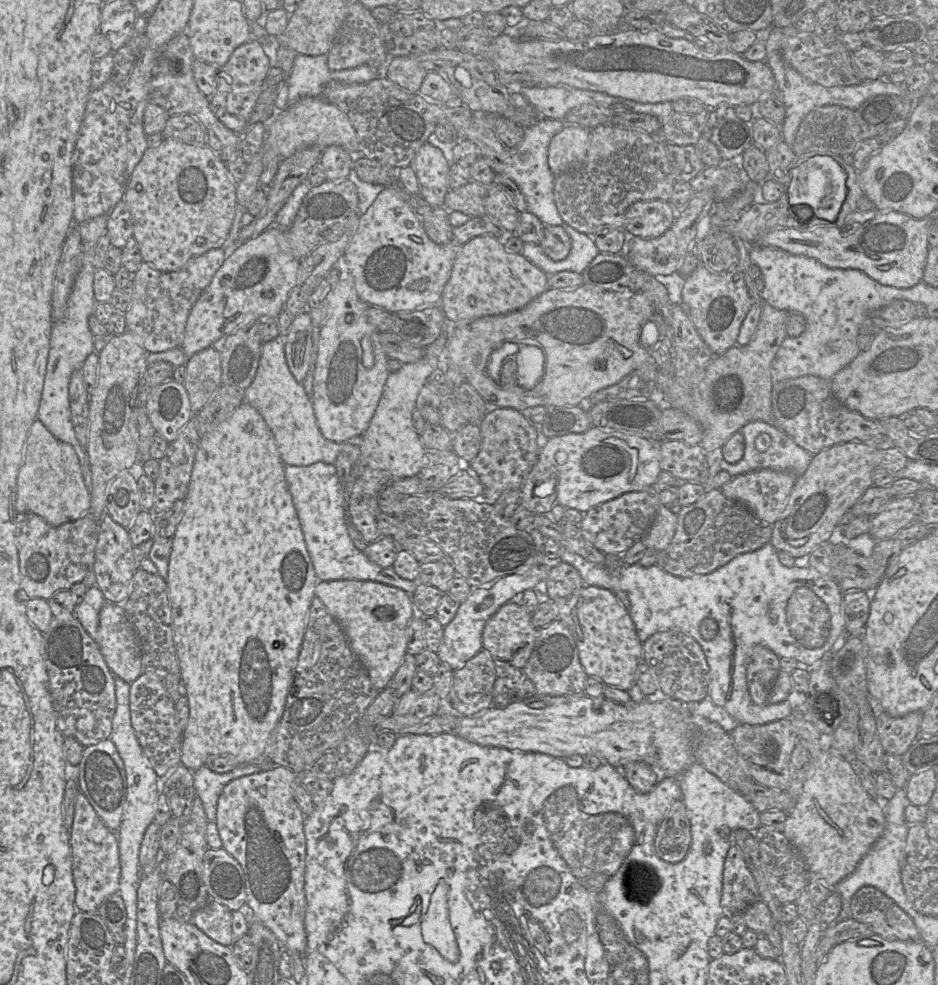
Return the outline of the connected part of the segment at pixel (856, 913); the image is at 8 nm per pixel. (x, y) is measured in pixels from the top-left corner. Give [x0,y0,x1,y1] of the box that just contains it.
[851,886,921,942]

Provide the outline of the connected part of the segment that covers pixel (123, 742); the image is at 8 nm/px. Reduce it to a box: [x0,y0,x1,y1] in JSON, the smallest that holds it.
[110,677,161,963]

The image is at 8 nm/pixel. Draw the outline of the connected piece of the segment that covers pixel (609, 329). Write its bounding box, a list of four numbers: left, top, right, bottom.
[445,283,654,412]

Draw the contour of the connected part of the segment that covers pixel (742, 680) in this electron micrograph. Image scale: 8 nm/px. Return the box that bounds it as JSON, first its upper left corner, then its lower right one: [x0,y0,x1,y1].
[560,542,846,725]

